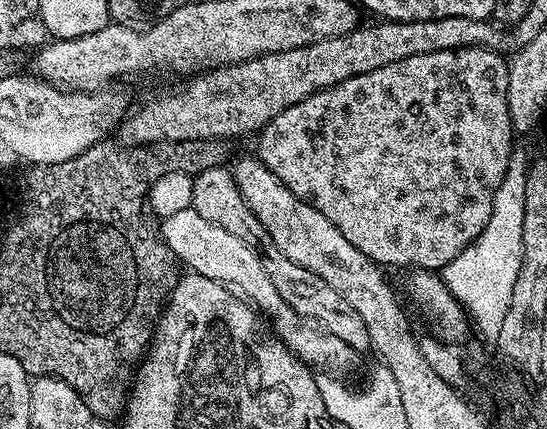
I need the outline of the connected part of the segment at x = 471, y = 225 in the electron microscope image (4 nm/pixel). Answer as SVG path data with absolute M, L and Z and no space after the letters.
M456 48L455 50L439 50L435 54L415 54L415 58L403 58L403 62L391 62L391 66L383 66L379 70L351 76L346 80L325 88L321 92L311 94L295 106L287 106L275 118L266 122L256 137L256 155L287 186L305 200L312 208L319 210L336 228L363 254L367 254L375 263L417 264L421 270L444 270L450 262L487 226L491 218L491 206L495 202L495 190L499 190L499 182L503 182L503 174L507 174L507 166L515 151L513 139L513 123L507 106L507 78L509 65L506 57L500 52L492 52L490 48Z

